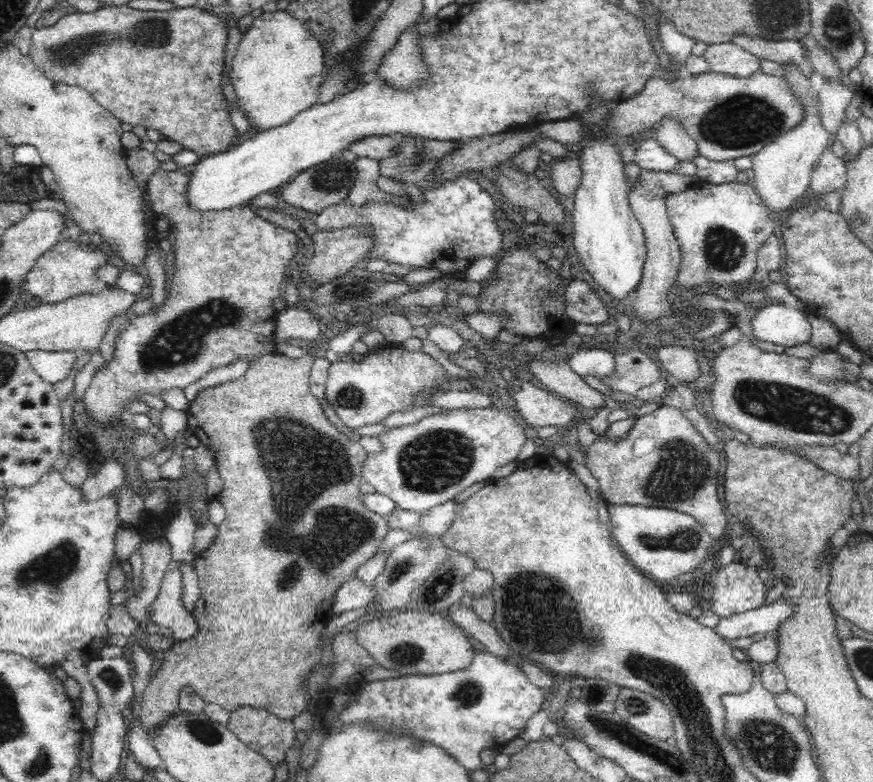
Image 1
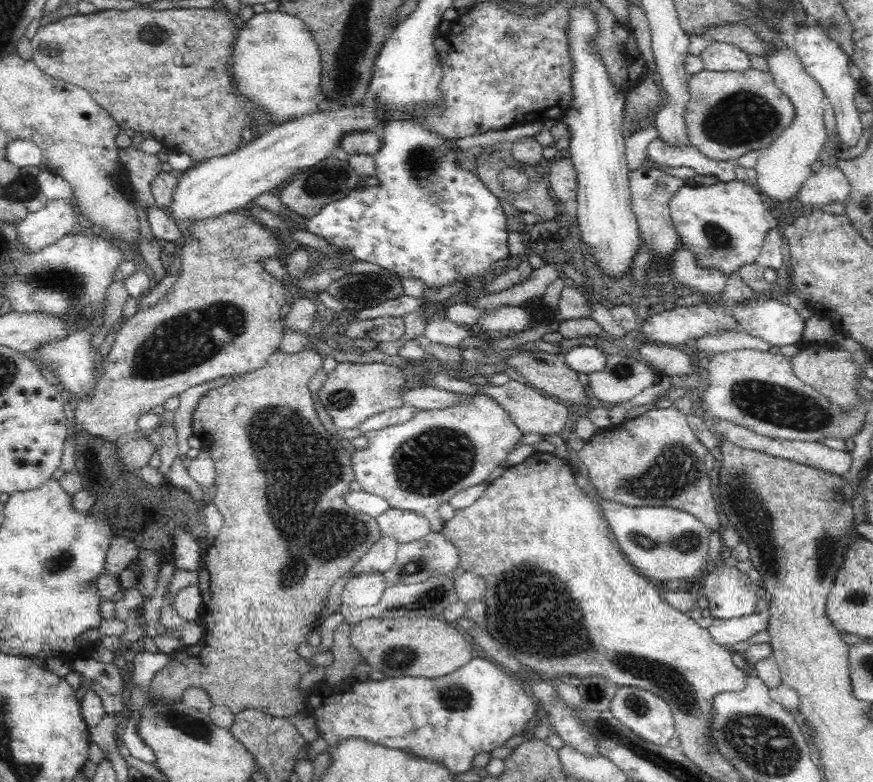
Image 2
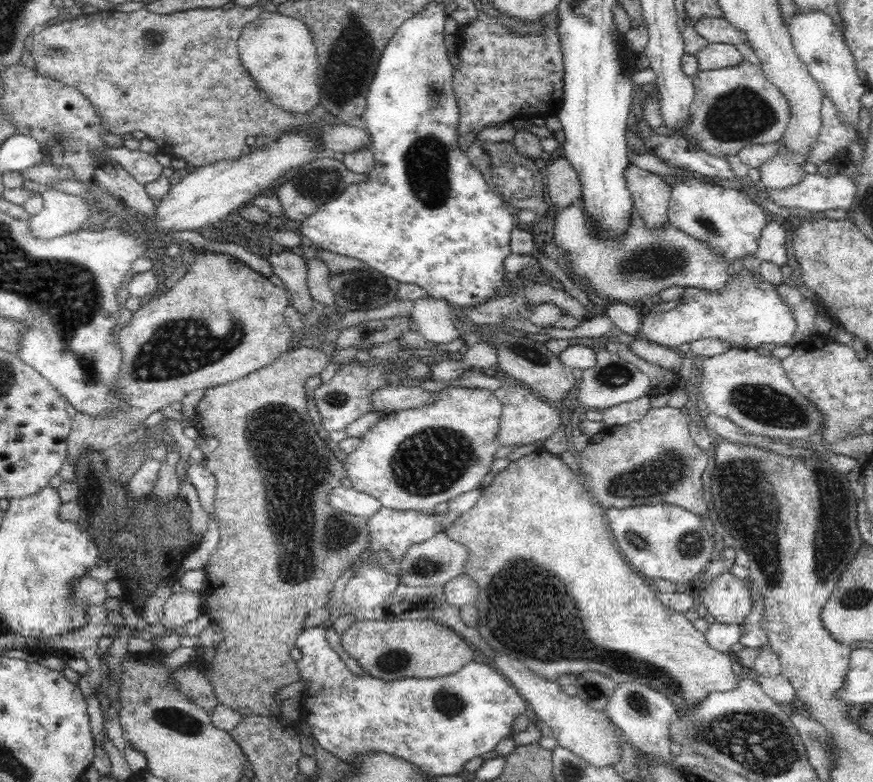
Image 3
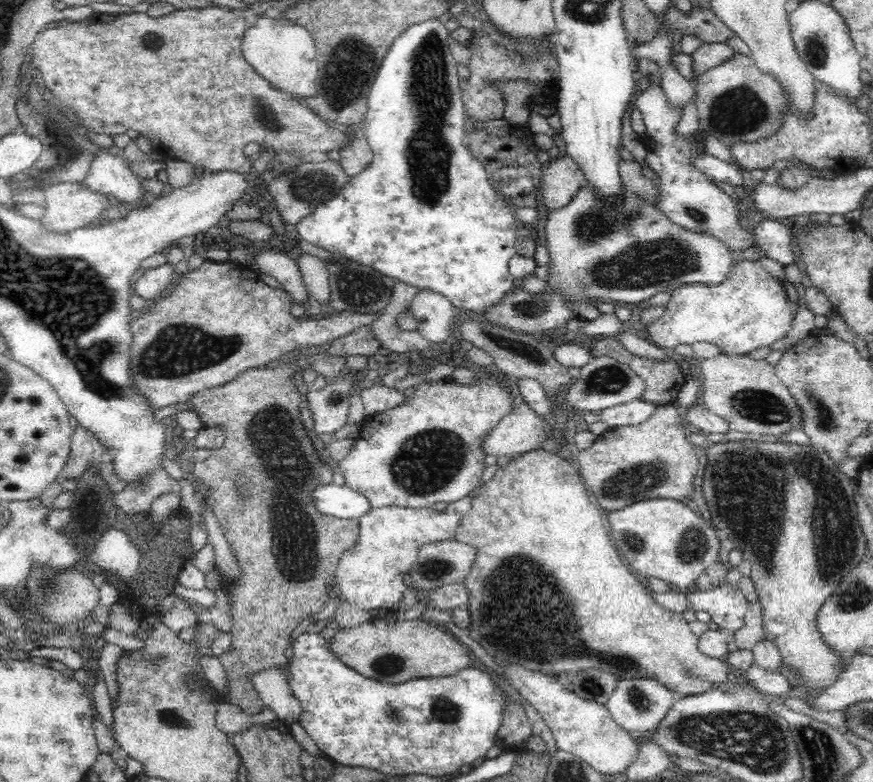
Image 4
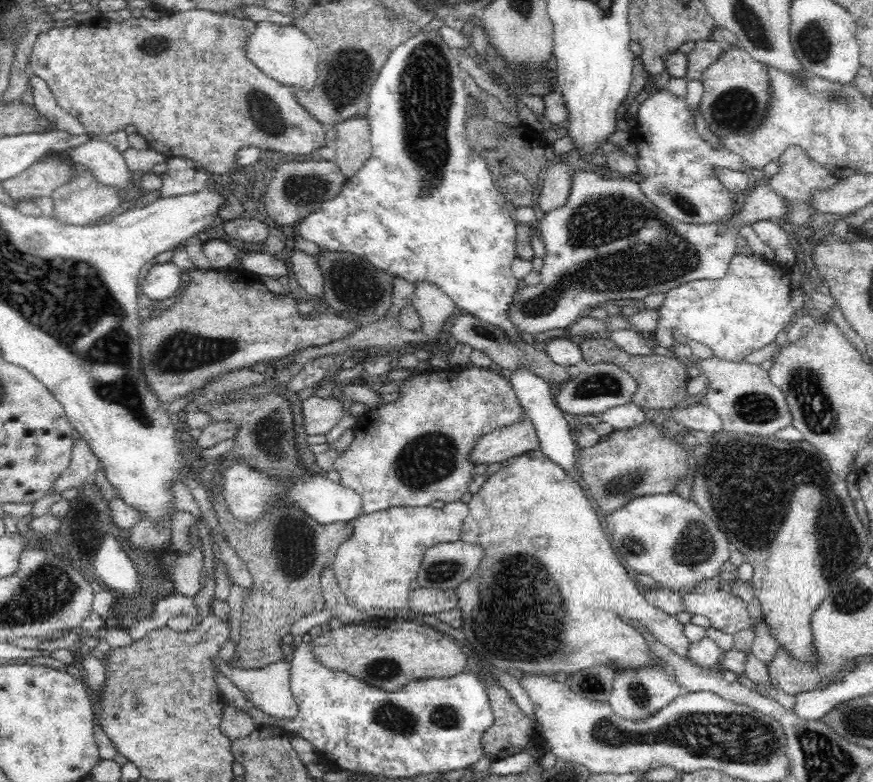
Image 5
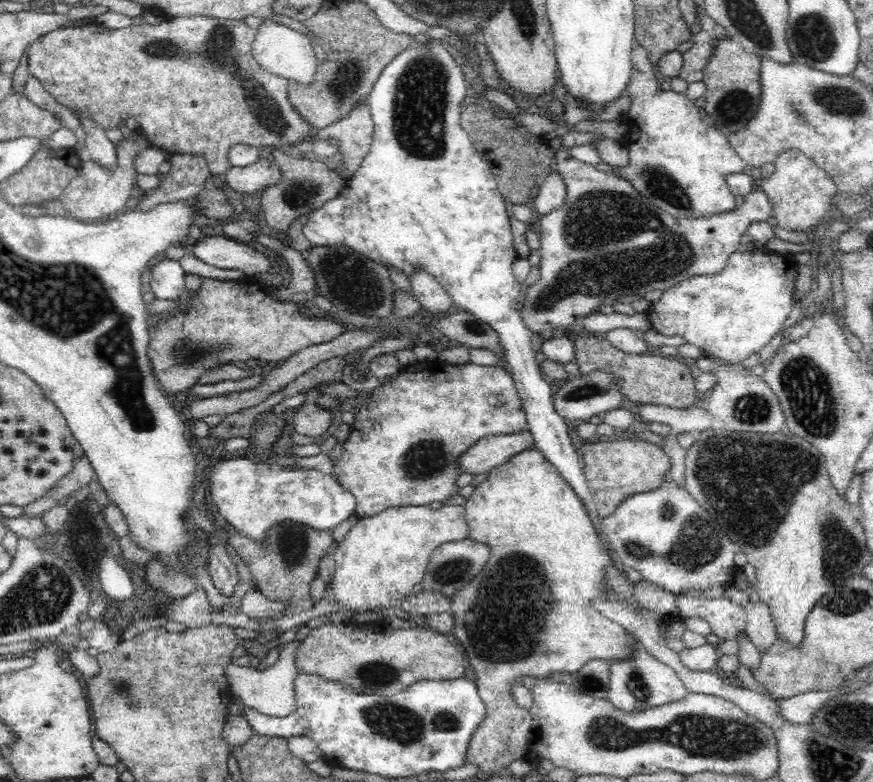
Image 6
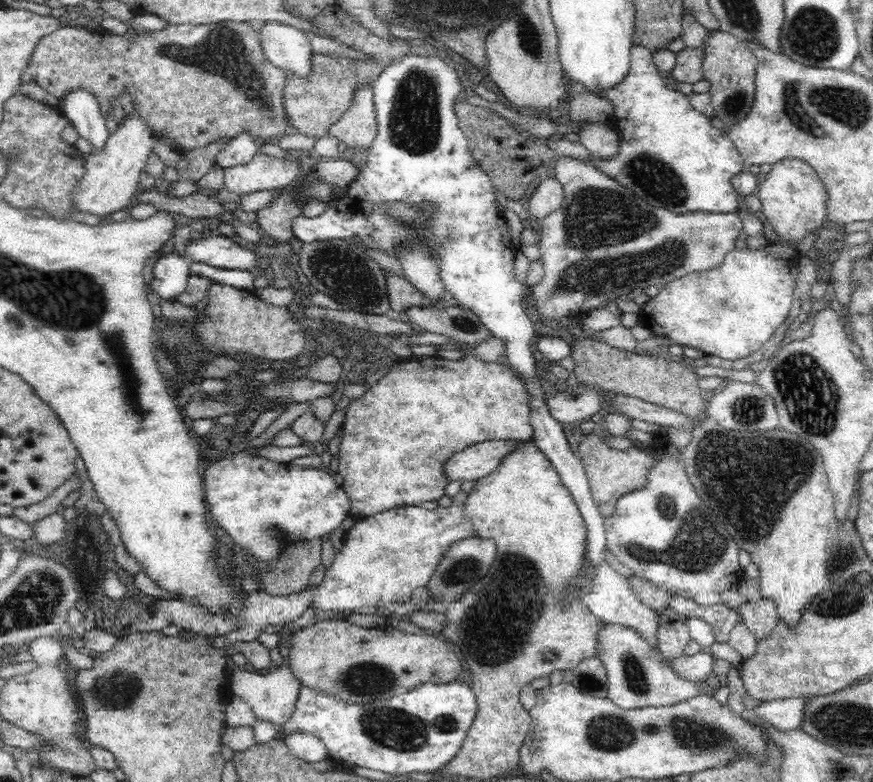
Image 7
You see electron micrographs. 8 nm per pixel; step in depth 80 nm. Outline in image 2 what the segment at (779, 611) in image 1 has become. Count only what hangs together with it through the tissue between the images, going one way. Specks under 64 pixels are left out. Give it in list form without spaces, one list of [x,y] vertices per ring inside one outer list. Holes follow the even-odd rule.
[[[768,612],[750,613],[748,616],[733,619],[713,619],[712,624],[706,629],[718,645],[731,649],[734,644],[744,642],[752,634],[765,630],[766,626],[768,626]]]

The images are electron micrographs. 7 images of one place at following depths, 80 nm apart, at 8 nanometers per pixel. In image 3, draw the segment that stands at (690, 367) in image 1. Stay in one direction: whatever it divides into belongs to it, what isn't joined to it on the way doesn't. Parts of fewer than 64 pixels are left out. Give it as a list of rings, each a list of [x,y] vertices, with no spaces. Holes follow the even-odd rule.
[[[640,335],[635,336],[628,346],[634,354],[650,364],[656,364],[666,370],[675,370],[676,372],[680,370],[681,358],[677,351],[672,351],[668,347],[648,341]]]

